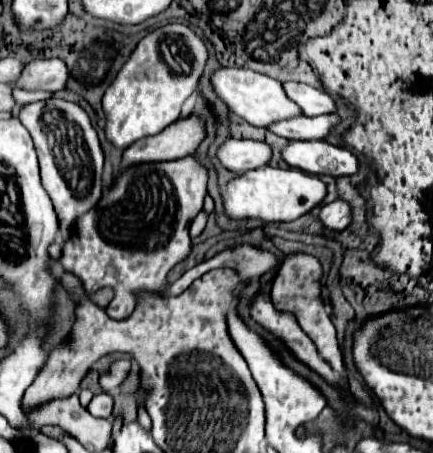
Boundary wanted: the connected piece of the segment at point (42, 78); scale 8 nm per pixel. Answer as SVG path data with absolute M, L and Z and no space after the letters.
M44 58L44 60L32 60L26 64L18 88L24 90L50 90L58 92L68 82L68 66L60 58Z

